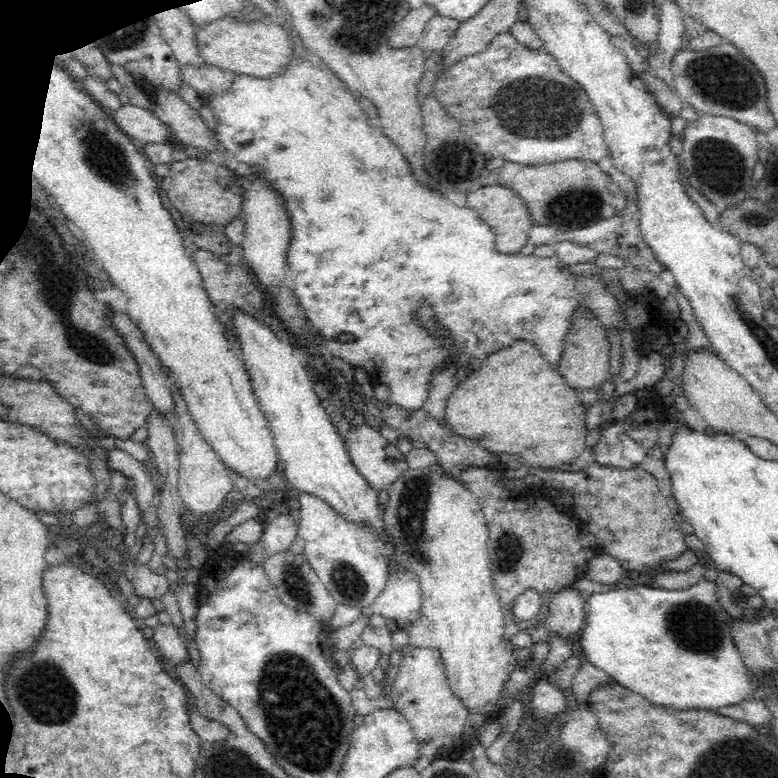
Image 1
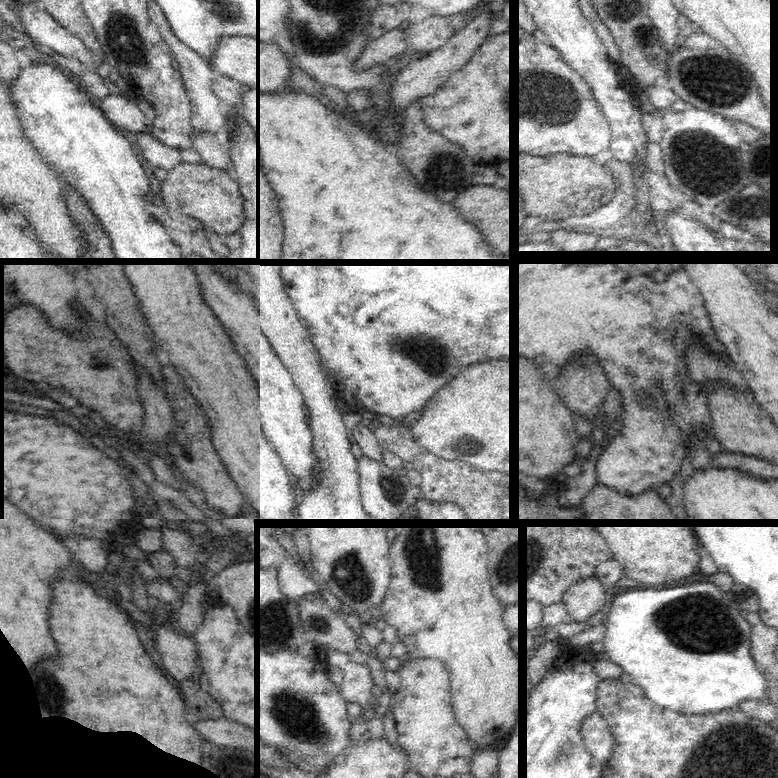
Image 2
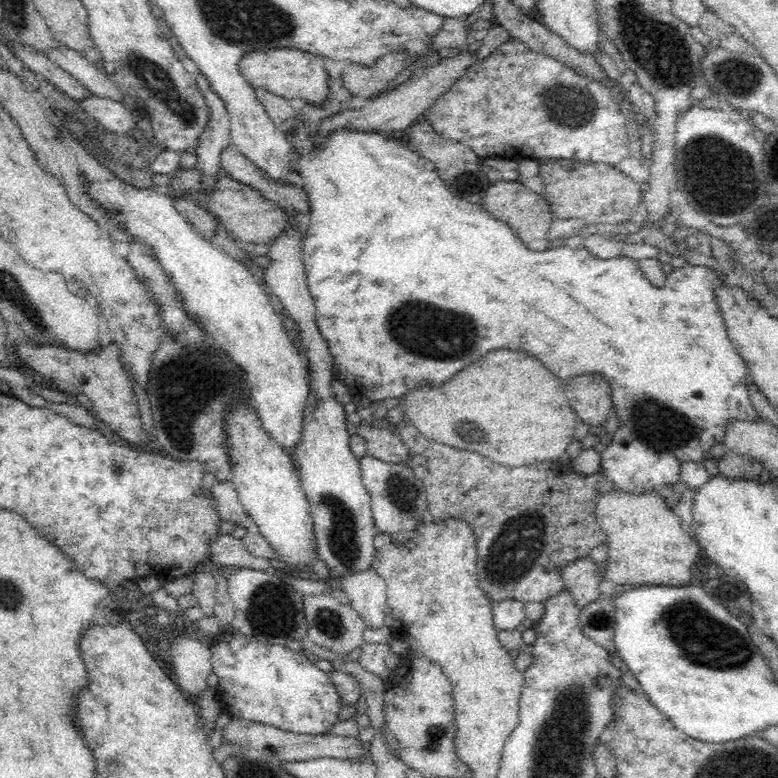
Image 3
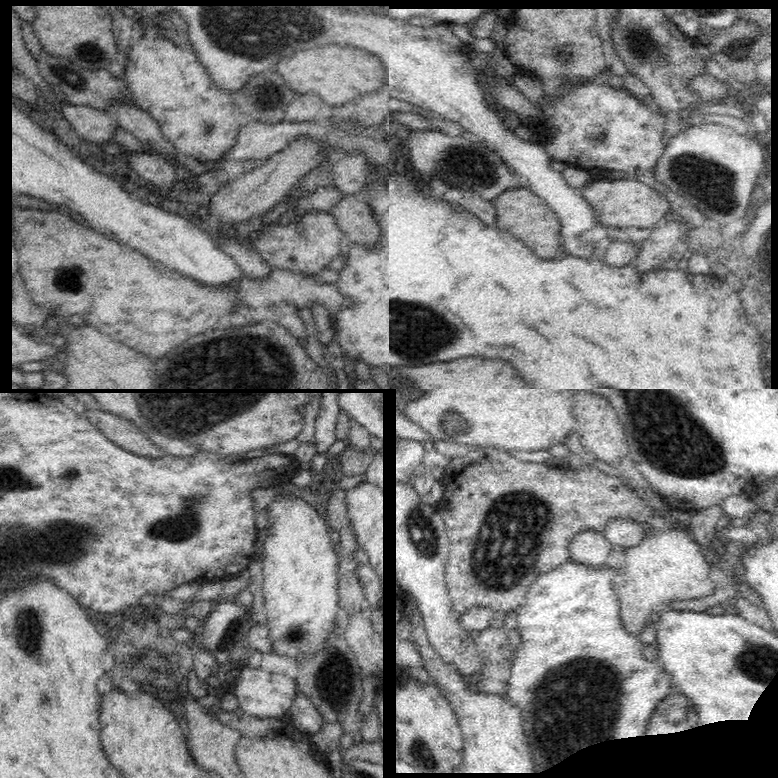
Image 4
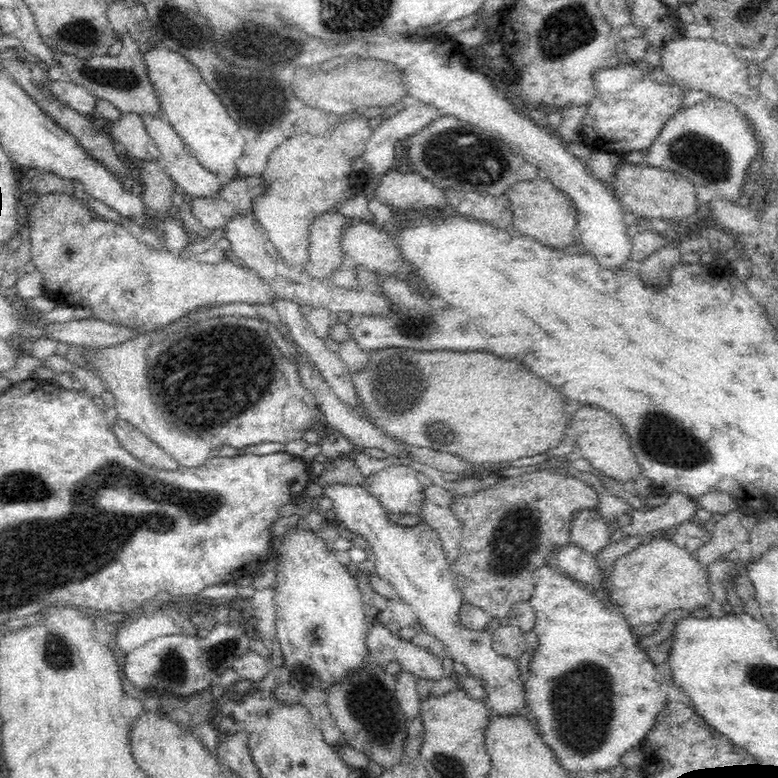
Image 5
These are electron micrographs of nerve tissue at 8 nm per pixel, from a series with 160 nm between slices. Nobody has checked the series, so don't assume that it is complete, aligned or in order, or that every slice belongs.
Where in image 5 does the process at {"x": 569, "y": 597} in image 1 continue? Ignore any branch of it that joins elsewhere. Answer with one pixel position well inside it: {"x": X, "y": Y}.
{"x": 590, "y": 532}

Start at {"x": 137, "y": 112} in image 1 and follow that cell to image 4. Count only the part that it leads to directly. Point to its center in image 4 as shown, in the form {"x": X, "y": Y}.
{"x": 98, "y": 126}

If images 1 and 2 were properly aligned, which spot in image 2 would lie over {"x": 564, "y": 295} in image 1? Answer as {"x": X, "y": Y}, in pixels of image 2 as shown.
{"x": 552, "y": 300}

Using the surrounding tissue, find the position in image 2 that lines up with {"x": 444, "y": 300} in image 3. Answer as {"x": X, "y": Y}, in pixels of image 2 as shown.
{"x": 420, "y": 313}

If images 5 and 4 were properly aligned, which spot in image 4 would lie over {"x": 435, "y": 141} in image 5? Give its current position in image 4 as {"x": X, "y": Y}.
{"x": 433, "y": 145}

